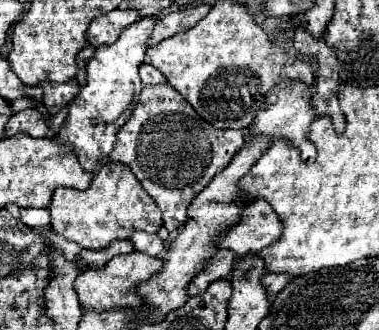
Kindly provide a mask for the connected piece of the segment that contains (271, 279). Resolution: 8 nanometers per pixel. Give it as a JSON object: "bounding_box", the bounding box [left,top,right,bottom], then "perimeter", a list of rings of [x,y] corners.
{"bounding_box":[261,274,291,296],"perimeter":[[[265,274],[261,278],[261,284],[267,286],[265,290],[269,292],[269,296],[275,296],[291,278],[287,278],[287,274]]]}

